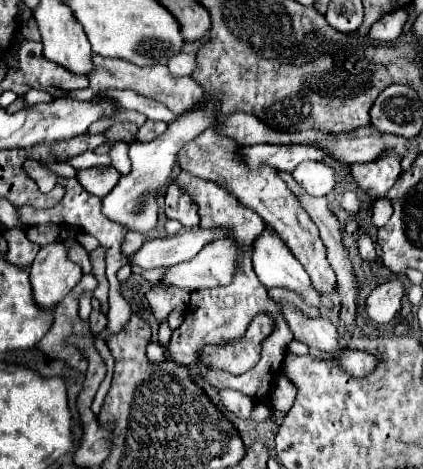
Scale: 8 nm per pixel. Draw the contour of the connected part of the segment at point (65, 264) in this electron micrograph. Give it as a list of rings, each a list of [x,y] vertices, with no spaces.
[[[63,241],[47,243],[39,249],[29,273],[35,301],[49,309],[61,301],[81,279],[81,265],[69,257],[69,247]]]

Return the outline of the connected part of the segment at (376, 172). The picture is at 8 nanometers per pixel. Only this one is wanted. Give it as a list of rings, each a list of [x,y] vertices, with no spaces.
[[[385,153],[385,157],[381,157],[381,161],[371,161],[371,163],[355,163],[351,165],[351,169],[355,169],[355,187],[357,191],[365,197],[365,195],[373,195],[373,197],[381,197],[381,193],[387,193],[399,173],[399,157],[397,153]]]

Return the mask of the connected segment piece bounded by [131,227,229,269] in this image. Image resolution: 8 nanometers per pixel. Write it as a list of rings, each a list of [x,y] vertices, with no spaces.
[[[195,227],[191,231],[181,231],[171,237],[153,239],[147,241],[133,257],[131,263],[141,269],[153,269],[153,267],[173,267],[177,263],[193,259],[209,241],[225,239],[229,233],[225,233],[221,227],[215,229],[201,229]]]

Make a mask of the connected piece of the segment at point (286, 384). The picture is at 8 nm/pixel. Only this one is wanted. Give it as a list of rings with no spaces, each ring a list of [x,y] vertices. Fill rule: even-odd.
[[[281,375],[273,387],[273,395],[271,395],[271,401],[275,405],[275,409],[287,413],[295,401],[295,395],[297,395],[297,387],[293,385],[291,379],[287,379],[285,375]]]

